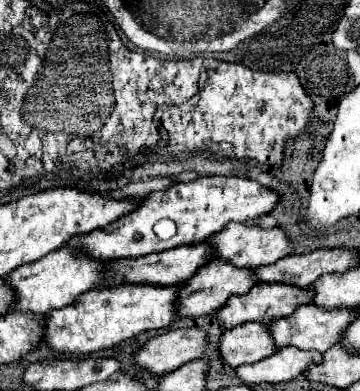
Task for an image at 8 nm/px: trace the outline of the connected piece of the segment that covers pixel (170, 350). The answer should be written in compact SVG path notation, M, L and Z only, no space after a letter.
M174 329L152 337L134 355L134 361L156 375L168 375L184 363L200 359L206 353L206 345L208 335L204 329Z

